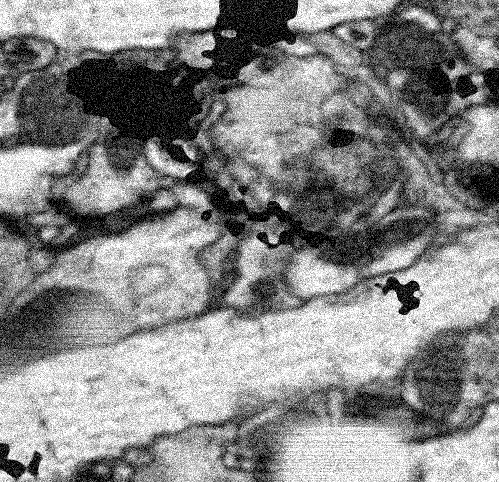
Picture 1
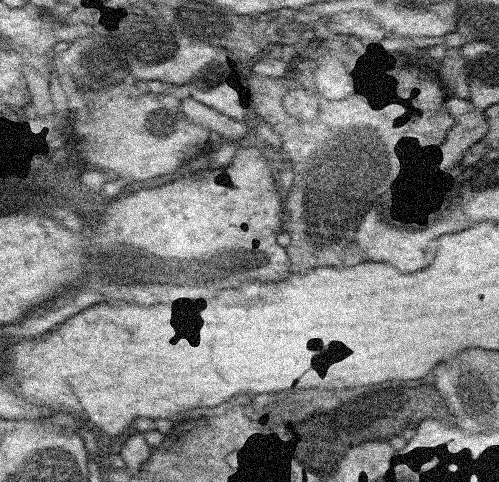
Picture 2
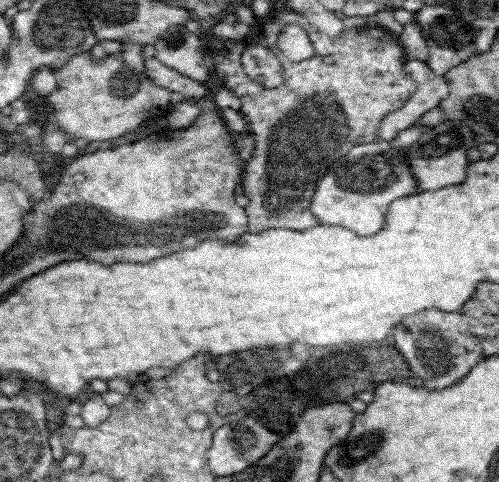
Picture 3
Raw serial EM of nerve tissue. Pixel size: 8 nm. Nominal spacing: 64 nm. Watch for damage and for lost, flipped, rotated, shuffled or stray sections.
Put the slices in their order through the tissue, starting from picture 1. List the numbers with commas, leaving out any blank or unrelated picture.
1, 3, 2

